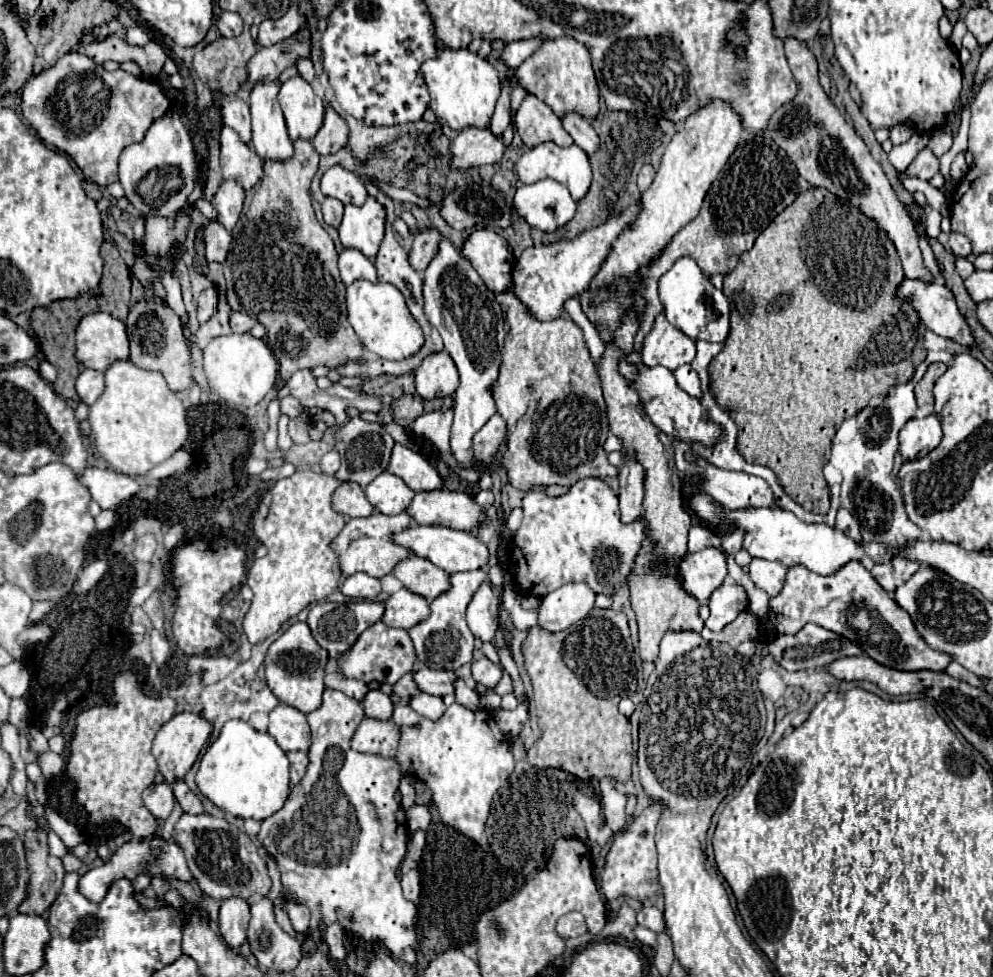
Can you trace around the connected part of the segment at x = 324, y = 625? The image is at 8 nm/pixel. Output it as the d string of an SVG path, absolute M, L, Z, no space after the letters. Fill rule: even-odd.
M368 600L348 602L348 604L324 602L324 604L316 604L308 612L306 622L310 626L310 632L314 634L314 640L328 652L328 658L338 660L346 650L350 650L350 646L354 646L358 634L362 634L366 628L382 620L382 614L384 614L384 602L368 602Z

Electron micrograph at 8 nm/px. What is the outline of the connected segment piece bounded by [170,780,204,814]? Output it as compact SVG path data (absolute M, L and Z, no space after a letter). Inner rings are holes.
M178 780L178 782L170 784L170 786L172 786L172 792L174 792L176 800L184 808L184 812L188 812L188 814L204 814L202 802L198 800L198 796L182 780Z

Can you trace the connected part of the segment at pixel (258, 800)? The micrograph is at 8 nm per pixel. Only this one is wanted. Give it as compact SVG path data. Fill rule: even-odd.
M228 720L214 744L208 746L196 772L200 792L220 810L240 818L266 820L276 814L290 796L290 764L276 740L258 732L244 720Z

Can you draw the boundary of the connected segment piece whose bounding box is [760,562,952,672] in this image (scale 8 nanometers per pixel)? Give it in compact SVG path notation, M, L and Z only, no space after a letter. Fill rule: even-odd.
M848 562L832 576L814 574L804 566L788 568L784 588L778 596L770 598L770 614L764 622L760 622L760 628L762 632L774 630L778 634L796 634L808 622L834 630L836 634L850 638L850 642L858 642L866 656L894 670L944 672L952 662L948 654L942 654L922 642L922 636L914 628L906 610L902 610L886 594L886 590L878 586L874 576L860 562Z

